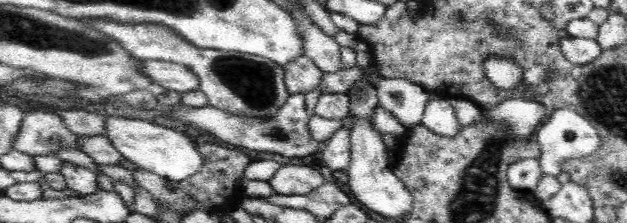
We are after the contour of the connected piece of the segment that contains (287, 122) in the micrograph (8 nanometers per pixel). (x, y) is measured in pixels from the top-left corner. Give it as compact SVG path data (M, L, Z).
M305 94L289 95L286 103L283 103L275 114L269 117L248 117L231 114L228 111L212 107L190 107L180 103L168 107L171 109L168 117L174 117L190 127L203 129L206 133L213 135L216 142L226 142L229 145L244 147L253 151L279 153L284 157L306 157L318 151L318 142L310 135L308 120L310 116L306 111Z

